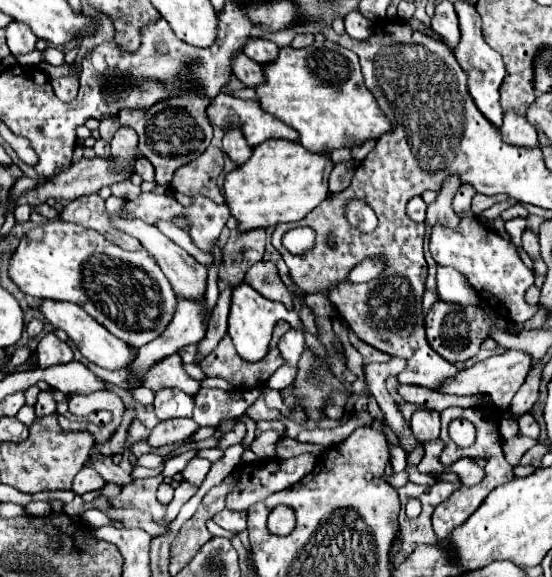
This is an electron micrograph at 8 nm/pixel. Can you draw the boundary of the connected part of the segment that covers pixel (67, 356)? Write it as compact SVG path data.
M47 332L39 340L35 356L37 356L39 368L47 368L47 366L53 366L53 364L65 364L65 362L73 360L73 352L71 352L69 344L61 342L55 336L55 332Z

